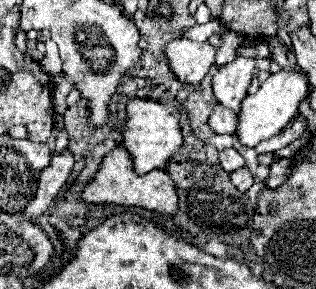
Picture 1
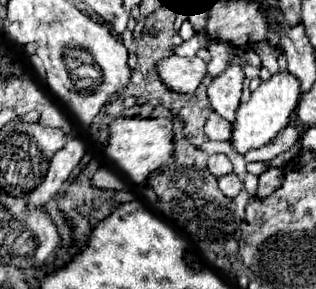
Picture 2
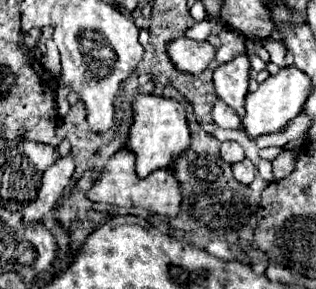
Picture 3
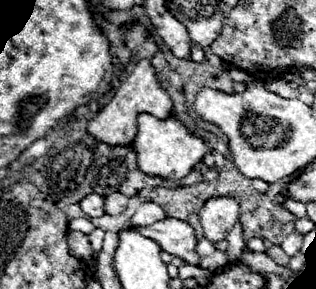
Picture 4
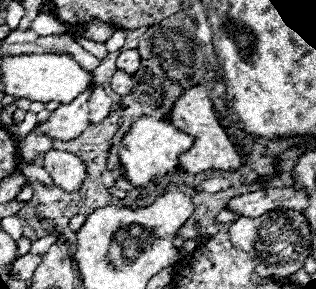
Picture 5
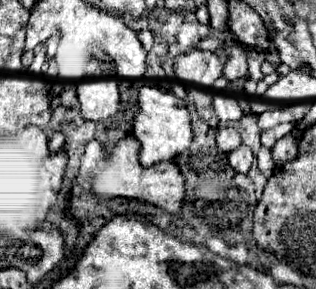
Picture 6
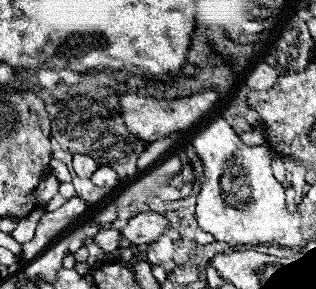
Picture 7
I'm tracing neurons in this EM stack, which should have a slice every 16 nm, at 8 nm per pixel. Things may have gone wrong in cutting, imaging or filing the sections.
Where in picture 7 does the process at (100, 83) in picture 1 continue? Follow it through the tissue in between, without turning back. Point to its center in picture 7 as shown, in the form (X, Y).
(238, 199)

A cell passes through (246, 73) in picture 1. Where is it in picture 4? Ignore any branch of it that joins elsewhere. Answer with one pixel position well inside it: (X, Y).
(175, 237)

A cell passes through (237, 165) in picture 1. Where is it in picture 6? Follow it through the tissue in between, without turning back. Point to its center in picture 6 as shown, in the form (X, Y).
(229, 141)

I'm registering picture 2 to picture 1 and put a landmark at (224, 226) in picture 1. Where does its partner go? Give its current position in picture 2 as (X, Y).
(212, 234)

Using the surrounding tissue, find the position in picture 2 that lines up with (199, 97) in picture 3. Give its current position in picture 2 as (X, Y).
(194, 112)

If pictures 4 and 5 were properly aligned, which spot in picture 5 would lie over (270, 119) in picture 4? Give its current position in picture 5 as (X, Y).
(135, 258)

